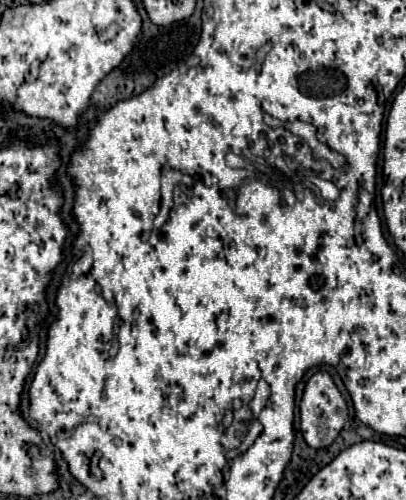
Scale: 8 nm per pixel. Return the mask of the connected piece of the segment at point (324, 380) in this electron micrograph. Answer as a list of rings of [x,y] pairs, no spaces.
[[[325,371],[315,373],[307,381],[303,399],[299,403],[299,413],[301,413],[301,431],[303,431],[303,437],[305,437],[307,445],[313,447],[313,449],[329,447],[335,441],[335,437],[339,435],[339,431],[343,429],[343,425],[345,425],[345,421],[349,417],[347,415],[347,403],[345,403],[345,399],[341,397],[339,389],[335,387],[331,375],[325,373]]]

